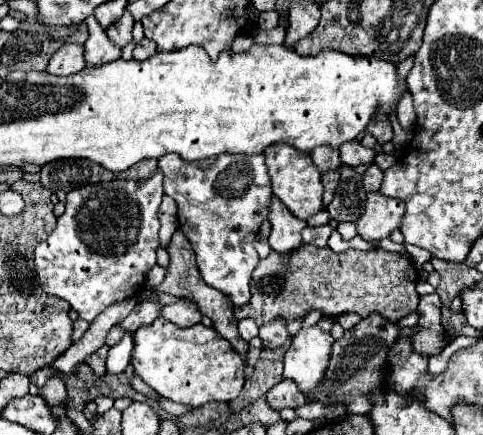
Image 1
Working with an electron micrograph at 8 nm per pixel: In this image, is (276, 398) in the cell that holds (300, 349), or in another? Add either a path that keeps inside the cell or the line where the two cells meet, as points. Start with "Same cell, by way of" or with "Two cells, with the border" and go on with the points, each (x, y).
Two cells, with the border (284, 378), (294, 379), (295, 383), (299, 386), (299, 391), (309, 399)

